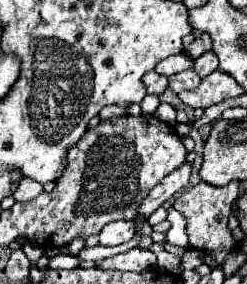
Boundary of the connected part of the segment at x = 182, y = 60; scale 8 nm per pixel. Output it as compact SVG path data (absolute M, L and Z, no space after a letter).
M179 53L179 55L173 55L173 57L169 57L169 59L165 59L163 63L159 63L157 67L155 67L155 71L159 73L159 75L175 75L175 73L179 73L179 71L185 71L185 69L191 69L193 67L193 61L191 59L187 59L183 53Z

